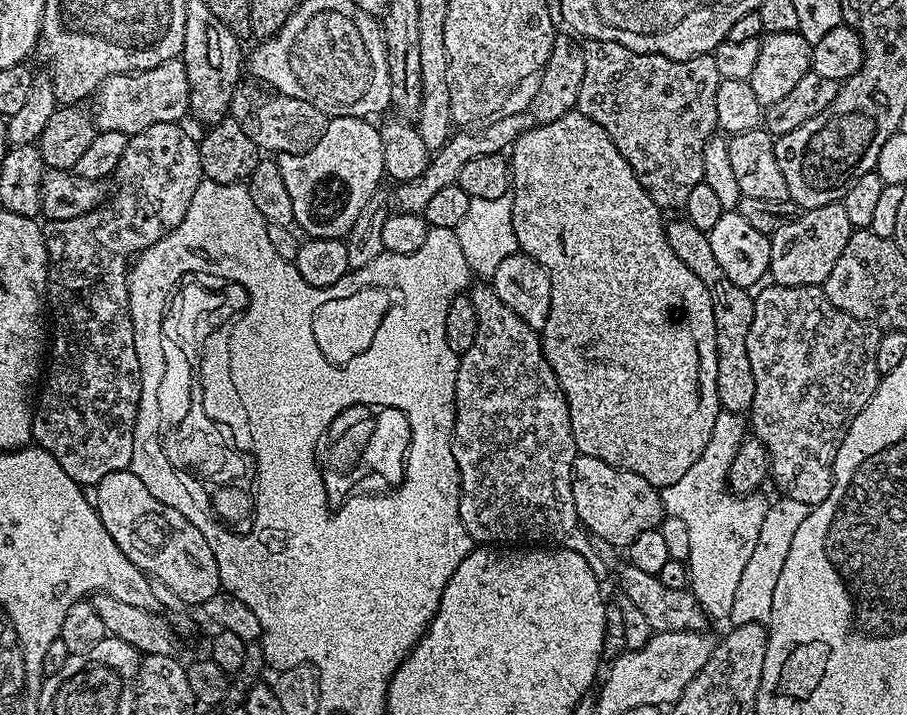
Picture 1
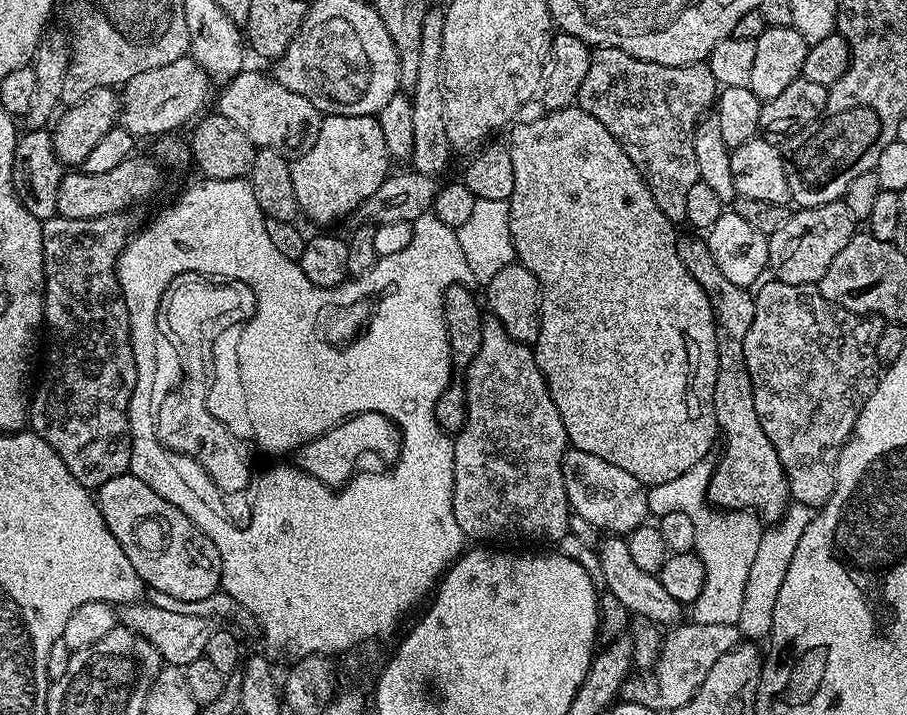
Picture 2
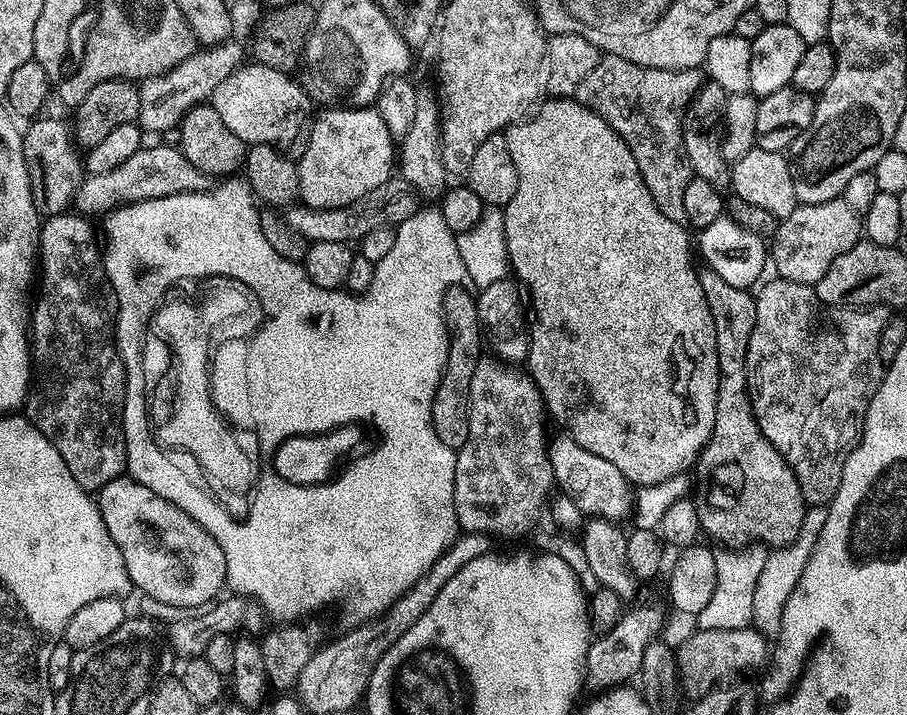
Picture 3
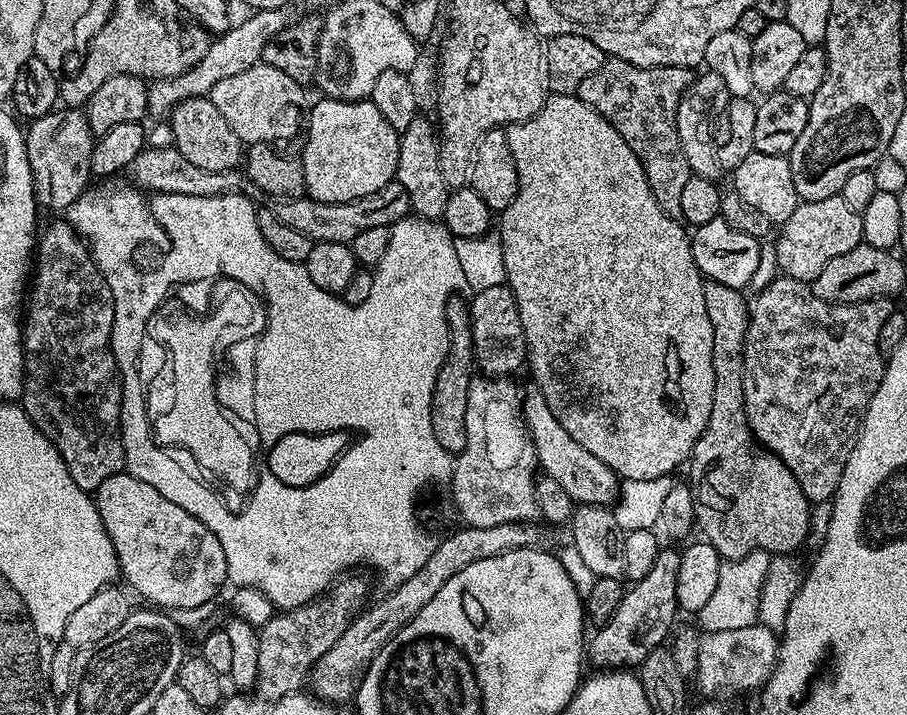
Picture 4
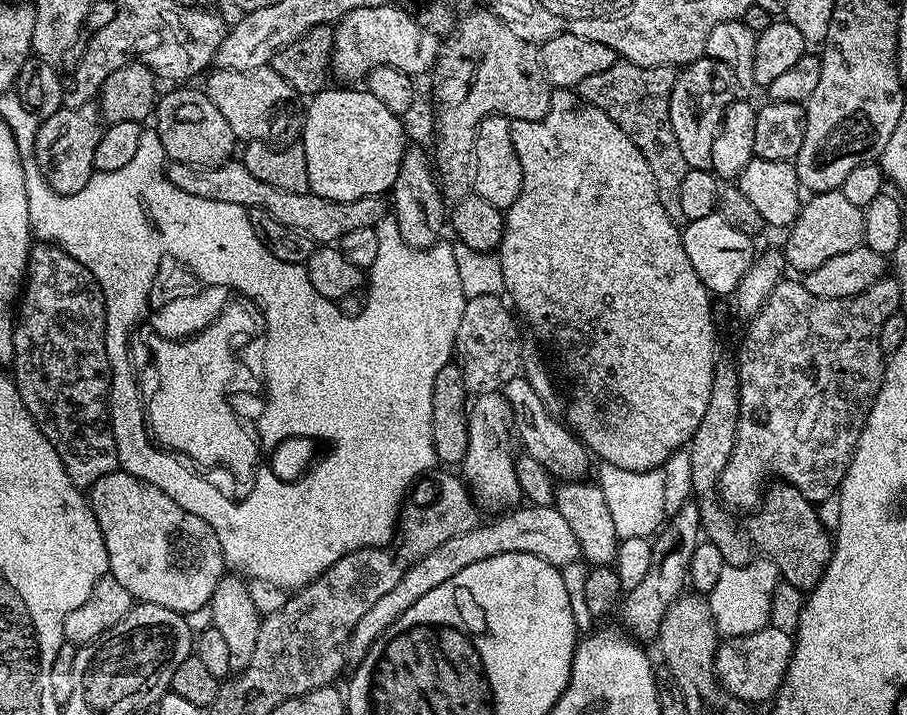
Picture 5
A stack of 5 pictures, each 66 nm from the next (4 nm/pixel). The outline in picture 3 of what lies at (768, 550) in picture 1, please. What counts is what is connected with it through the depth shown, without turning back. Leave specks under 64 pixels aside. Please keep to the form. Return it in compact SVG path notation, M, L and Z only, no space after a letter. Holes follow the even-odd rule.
M811 505L805 511L803 526L800 529L798 538L790 545L771 549L758 576L758 582L754 588L751 625L766 638L774 638L779 635L781 614L786 599L793 592L793 588L797 584L798 578L801 577L806 562L809 560L809 554L812 553L813 547L816 545L817 536L821 533L822 526L826 524L826 516L816 516L816 512L828 512L827 505Z

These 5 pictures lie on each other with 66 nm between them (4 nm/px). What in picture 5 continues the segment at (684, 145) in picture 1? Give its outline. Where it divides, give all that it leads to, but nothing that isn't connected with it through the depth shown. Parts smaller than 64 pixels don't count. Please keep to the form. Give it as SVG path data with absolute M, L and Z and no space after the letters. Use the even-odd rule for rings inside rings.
M621 59L610 70L602 70L602 74L590 74L590 78L582 78L574 91L586 102L598 106L606 118L610 118L642 150L642 158L650 165L650 174L654 174L656 193L660 195L662 206L670 218L678 226L685 223L682 206L678 206L678 186L682 186L682 178L686 178L689 167L686 158L682 158L682 149L678 147L678 138L674 138L674 130L670 126L670 94L674 90L677 69L673 65L638 66L629 60Z

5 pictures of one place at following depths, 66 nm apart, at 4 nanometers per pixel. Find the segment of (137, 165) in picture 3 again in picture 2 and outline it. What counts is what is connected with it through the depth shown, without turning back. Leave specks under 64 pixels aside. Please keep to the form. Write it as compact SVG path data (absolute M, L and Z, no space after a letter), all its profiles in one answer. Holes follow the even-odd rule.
M134 154L122 166L107 174L86 174L83 170L65 171L58 186L58 206L56 215L66 220L89 220L102 218L115 212L123 212L147 196L152 196L160 188L160 170L146 157Z

